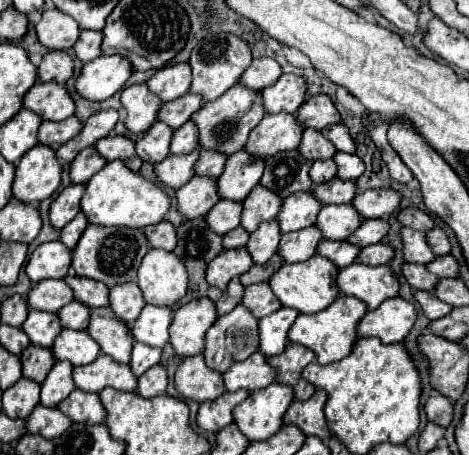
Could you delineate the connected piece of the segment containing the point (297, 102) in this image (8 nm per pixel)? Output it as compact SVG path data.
M282 74L276 84L262 90L264 108L270 114L294 114L306 100L306 80L298 74Z

